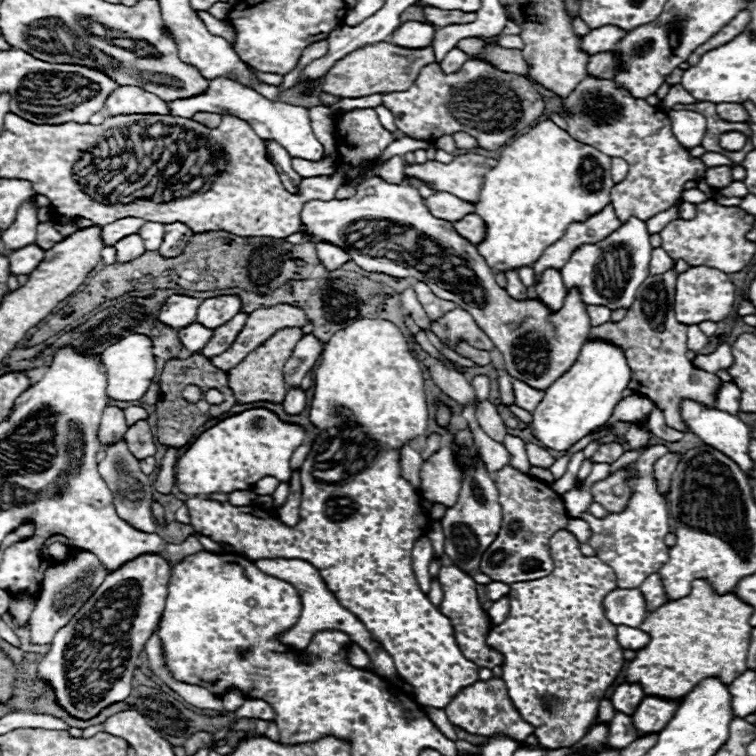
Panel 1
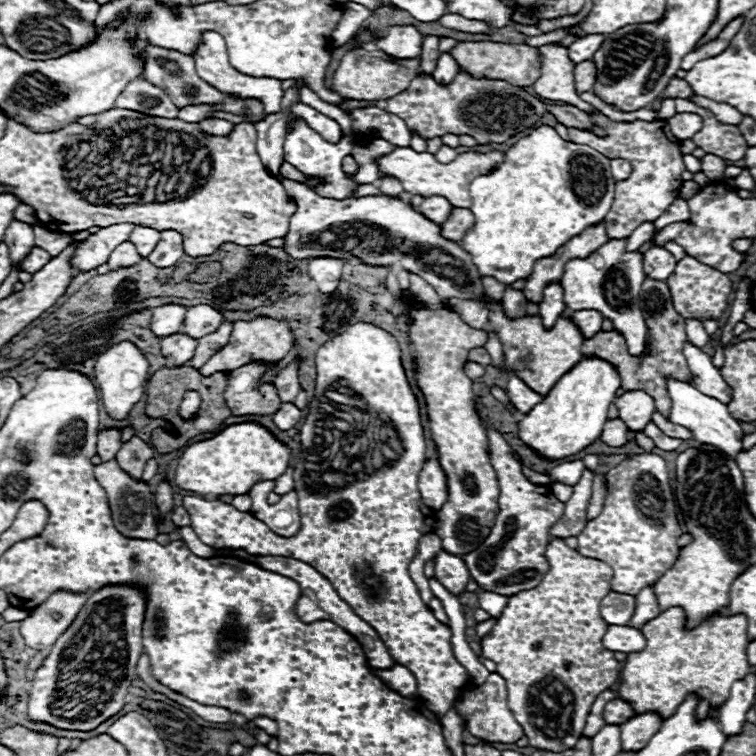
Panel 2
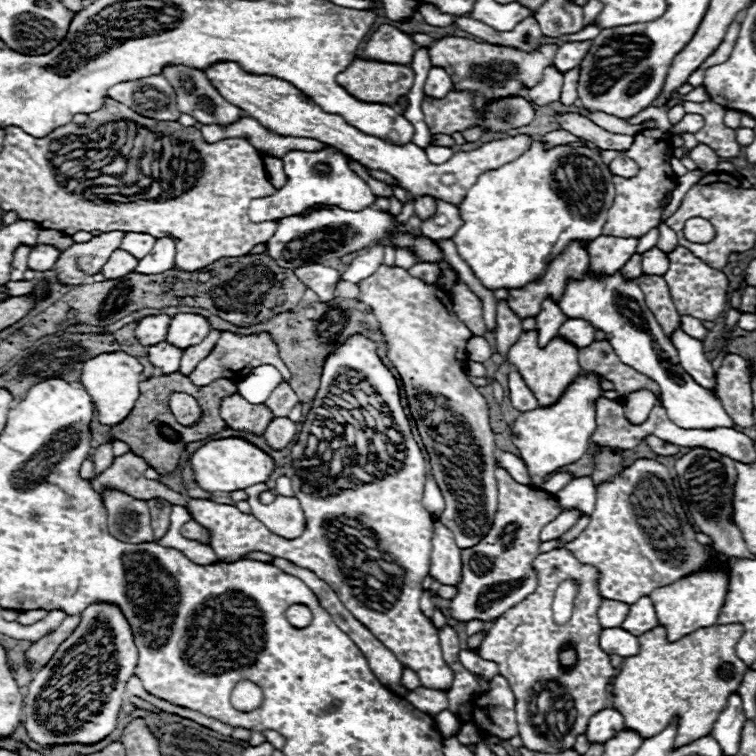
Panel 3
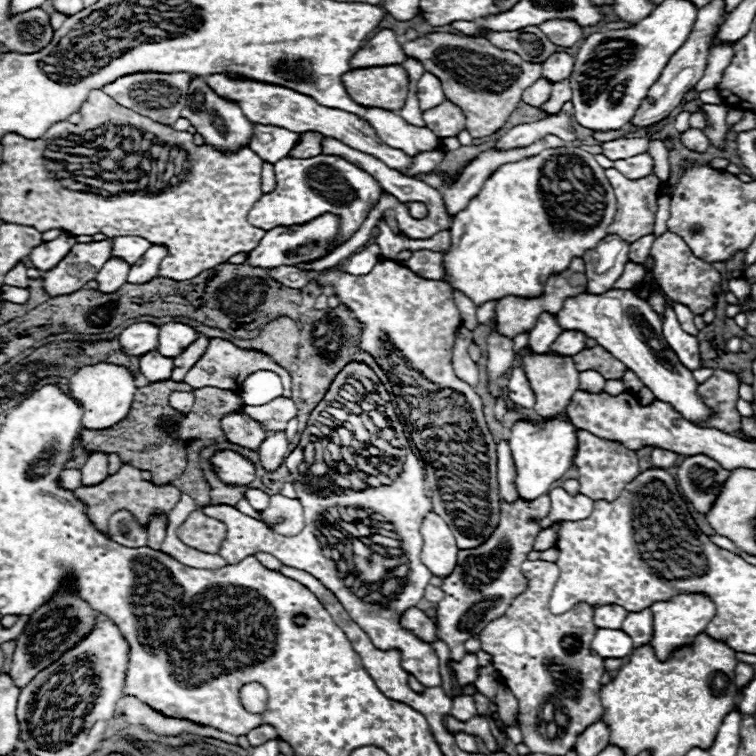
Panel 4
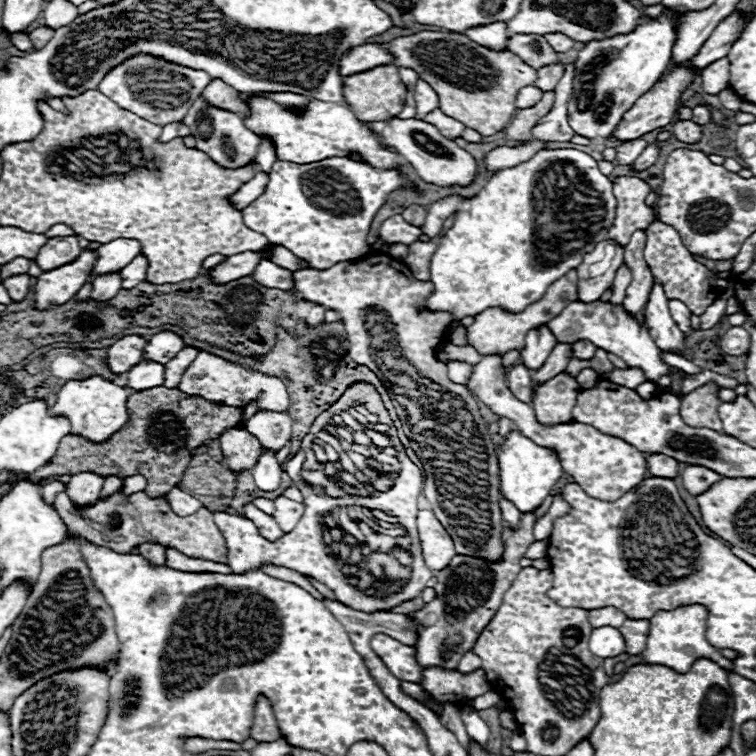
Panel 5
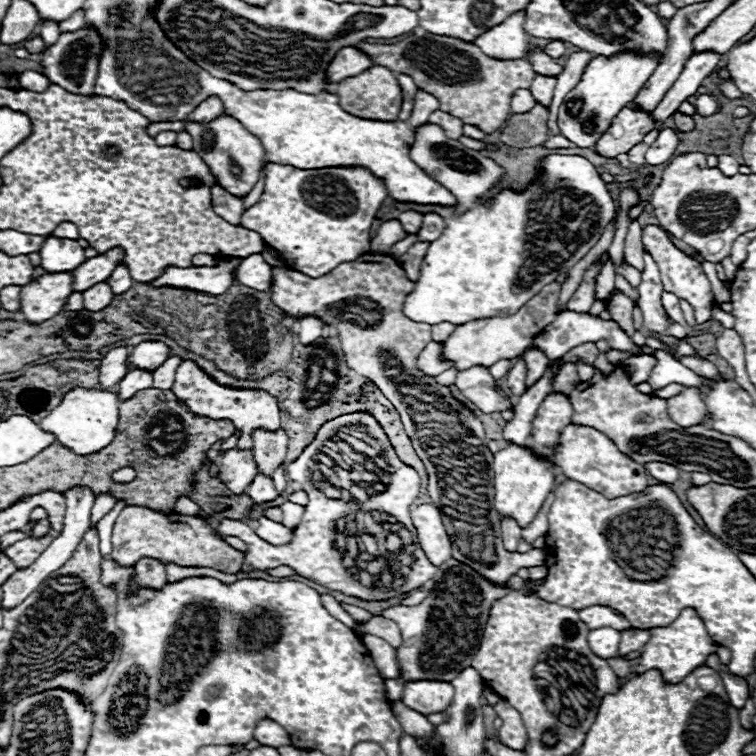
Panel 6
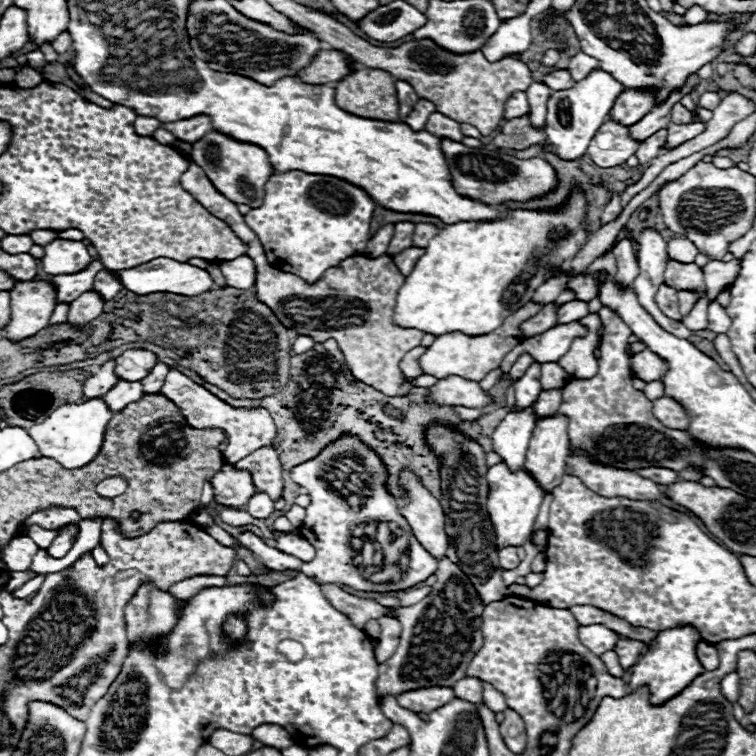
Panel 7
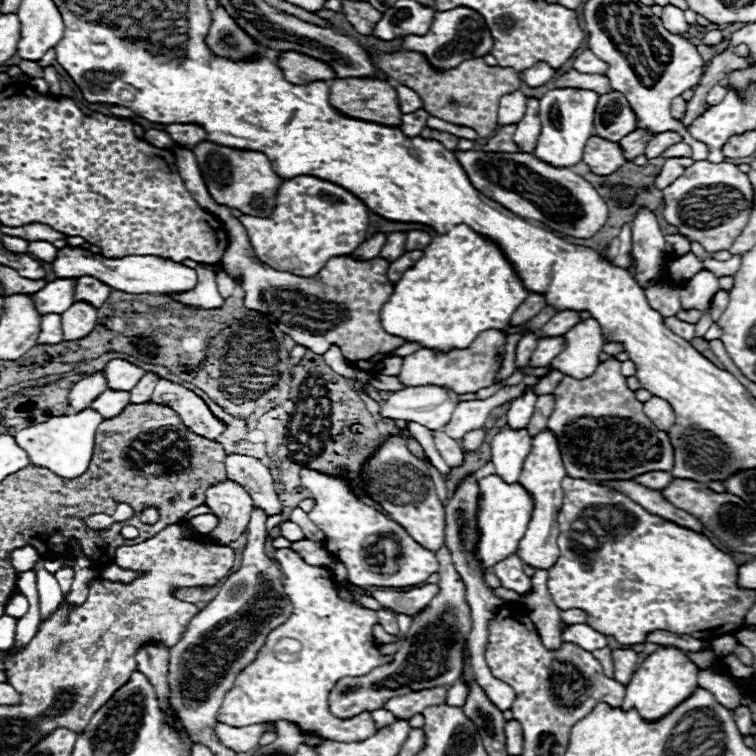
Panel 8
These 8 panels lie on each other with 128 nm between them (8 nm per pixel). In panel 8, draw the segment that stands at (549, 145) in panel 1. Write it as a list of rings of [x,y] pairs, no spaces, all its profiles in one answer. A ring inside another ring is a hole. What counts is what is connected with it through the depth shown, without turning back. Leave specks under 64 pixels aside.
[[[454,226],[448,234],[434,236],[426,246],[424,256],[402,274],[394,286],[394,294],[380,310],[380,324],[388,334],[400,336],[408,342],[418,342],[422,348],[450,352],[454,348],[468,348],[484,330],[500,330],[510,326],[510,316],[526,296],[528,290],[522,286],[514,268],[508,264],[508,260],[504,260],[504,254],[494,242],[478,236],[468,226]]]

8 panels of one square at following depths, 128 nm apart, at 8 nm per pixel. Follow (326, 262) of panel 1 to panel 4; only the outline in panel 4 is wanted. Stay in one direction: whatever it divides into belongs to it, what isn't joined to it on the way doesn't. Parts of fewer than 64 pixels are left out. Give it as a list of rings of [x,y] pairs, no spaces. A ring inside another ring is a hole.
[[[276,266],[270,268],[270,278],[288,286],[288,288],[304,288],[310,282],[310,274],[296,266]]]

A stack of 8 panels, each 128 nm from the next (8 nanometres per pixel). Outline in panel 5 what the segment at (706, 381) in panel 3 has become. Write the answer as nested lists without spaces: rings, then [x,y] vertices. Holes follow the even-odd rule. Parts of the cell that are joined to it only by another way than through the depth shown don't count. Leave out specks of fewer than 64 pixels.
[[[654,282],[648,302],[644,306],[644,316],[648,324],[650,338],[656,342],[662,350],[684,350],[684,356],[690,360],[690,352],[684,342],[684,332],[678,328],[678,324],[672,320],[668,310],[668,298],[662,290],[660,282]]]

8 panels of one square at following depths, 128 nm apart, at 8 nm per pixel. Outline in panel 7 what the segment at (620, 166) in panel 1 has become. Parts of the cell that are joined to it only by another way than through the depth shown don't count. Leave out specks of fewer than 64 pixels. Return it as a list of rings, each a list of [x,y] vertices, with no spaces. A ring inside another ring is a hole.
[[[690,122],[690,124],[670,124],[668,126],[668,148],[676,148],[678,144],[696,138],[706,128],[704,122]]]

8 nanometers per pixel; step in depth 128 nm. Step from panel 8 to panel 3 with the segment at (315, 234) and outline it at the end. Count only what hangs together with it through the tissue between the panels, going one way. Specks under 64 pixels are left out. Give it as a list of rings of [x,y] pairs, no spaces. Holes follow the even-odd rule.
[[[428,146],[426,148],[426,156],[428,156],[428,160],[432,162],[432,164],[442,164],[442,162],[446,162],[446,160],[450,160],[450,156],[452,156],[454,152],[450,150],[450,148],[444,148],[444,146]],[[326,148],[320,152],[288,152],[282,158],[282,162],[284,162],[284,174],[288,176],[286,184],[276,194],[268,198],[258,198],[250,204],[250,220],[256,224],[298,216],[310,208],[330,204],[358,212],[362,208],[372,206],[376,200],[370,186],[354,170],[350,170],[348,160],[336,148]]]

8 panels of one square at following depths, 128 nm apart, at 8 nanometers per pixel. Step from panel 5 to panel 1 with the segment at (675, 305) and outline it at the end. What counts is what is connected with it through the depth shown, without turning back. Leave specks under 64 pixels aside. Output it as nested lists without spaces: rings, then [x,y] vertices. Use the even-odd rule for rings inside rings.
[[[690,324],[688,326],[688,350],[702,350],[704,346],[708,344],[708,336],[696,326],[696,324]]]

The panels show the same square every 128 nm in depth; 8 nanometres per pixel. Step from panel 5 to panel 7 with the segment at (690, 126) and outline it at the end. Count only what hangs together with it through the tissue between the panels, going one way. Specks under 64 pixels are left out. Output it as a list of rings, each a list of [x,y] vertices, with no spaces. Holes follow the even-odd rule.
[[[676,102],[676,104],[672,106],[670,120],[672,120],[674,124],[688,124],[688,122],[692,120],[692,112],[690,112],[690,110],[686,110],[680,102]]]

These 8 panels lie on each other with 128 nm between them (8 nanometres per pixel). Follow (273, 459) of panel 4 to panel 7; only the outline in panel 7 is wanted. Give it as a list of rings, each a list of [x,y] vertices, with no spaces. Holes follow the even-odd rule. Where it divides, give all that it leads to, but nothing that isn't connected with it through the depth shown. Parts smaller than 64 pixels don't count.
[[[256,492],[252,496],[252,500],[246,504],[246,512],[252,516],[252,518],[258,518],[258,520],[266,520],[272,512],[274,512],[274,502],[262,494],[262,492]]]

